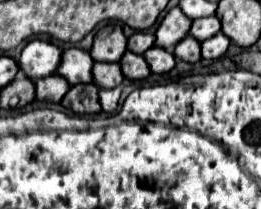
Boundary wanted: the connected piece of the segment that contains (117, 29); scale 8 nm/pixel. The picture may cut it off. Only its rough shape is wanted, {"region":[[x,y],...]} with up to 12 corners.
{"region":[[121,26],[95,34],[89,54],[95,62],[119,62],[127,50]]}

